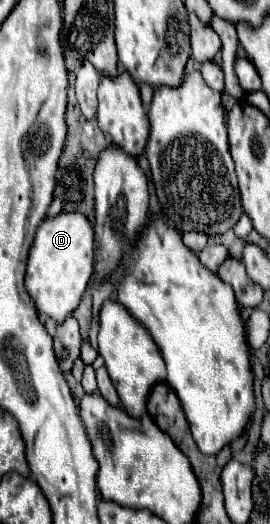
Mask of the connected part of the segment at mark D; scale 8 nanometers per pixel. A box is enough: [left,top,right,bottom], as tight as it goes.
[24,212,94,322]

